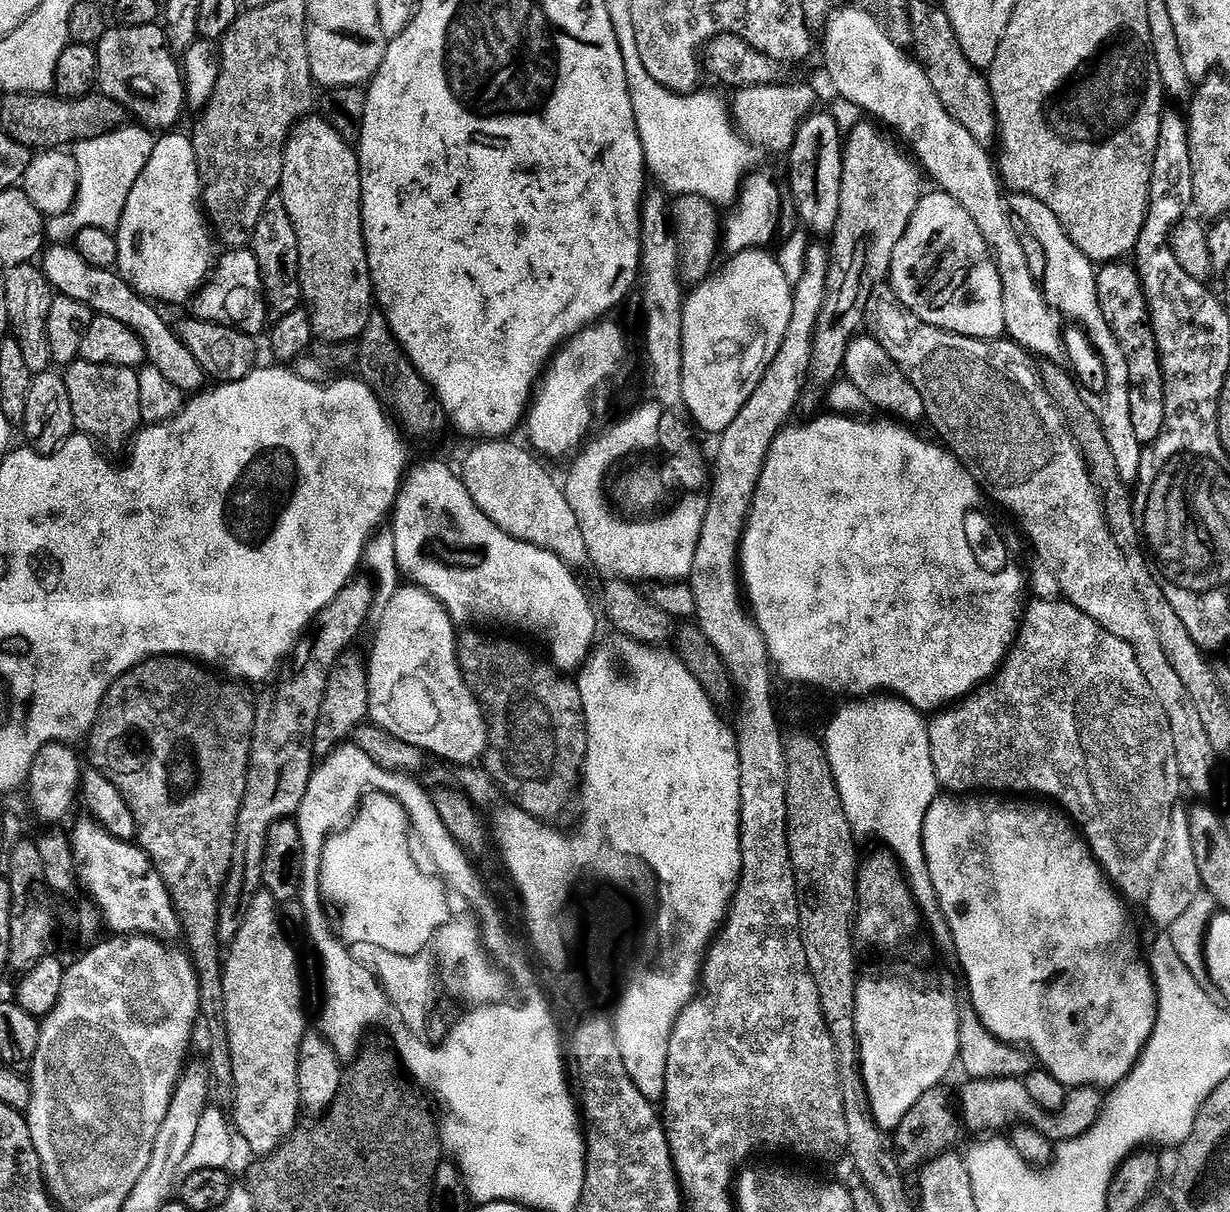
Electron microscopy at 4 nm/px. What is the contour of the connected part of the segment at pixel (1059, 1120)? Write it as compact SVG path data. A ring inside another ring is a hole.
M1003 1076L997 1080L972 1078L967 1082L969 1084L960 1092L958 1116L964 1128L966 1126L972 1132L988 1132L984 1134L1000 1134L1003 1128L1011 1130L1028 1124L1053 1142L1073 1140L1096 1125L1106 1101L1102 1094L1100 1097L1099 1087L1074 1088L1069 1091L1064 1107L1056 1115L1049 1115L1038 1106L1038 1102L1034 1102L1034 1098L1030 1098L1030 1090L1026 1090L1023 1079Z

